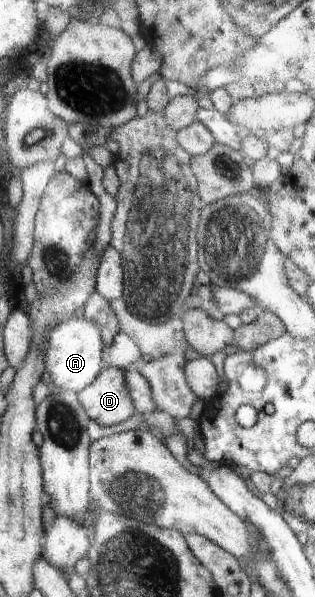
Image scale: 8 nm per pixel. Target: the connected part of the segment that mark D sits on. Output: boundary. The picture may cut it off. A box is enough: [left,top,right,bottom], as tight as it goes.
[79,366,135,425]

